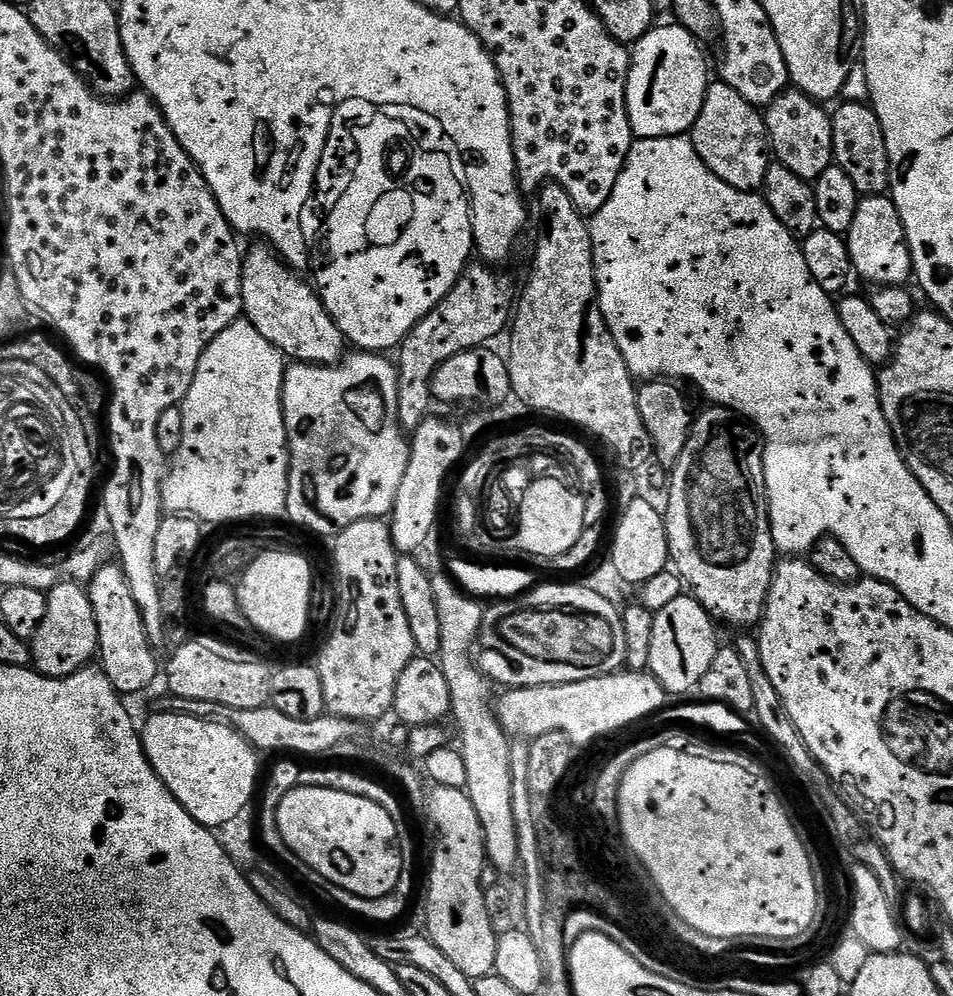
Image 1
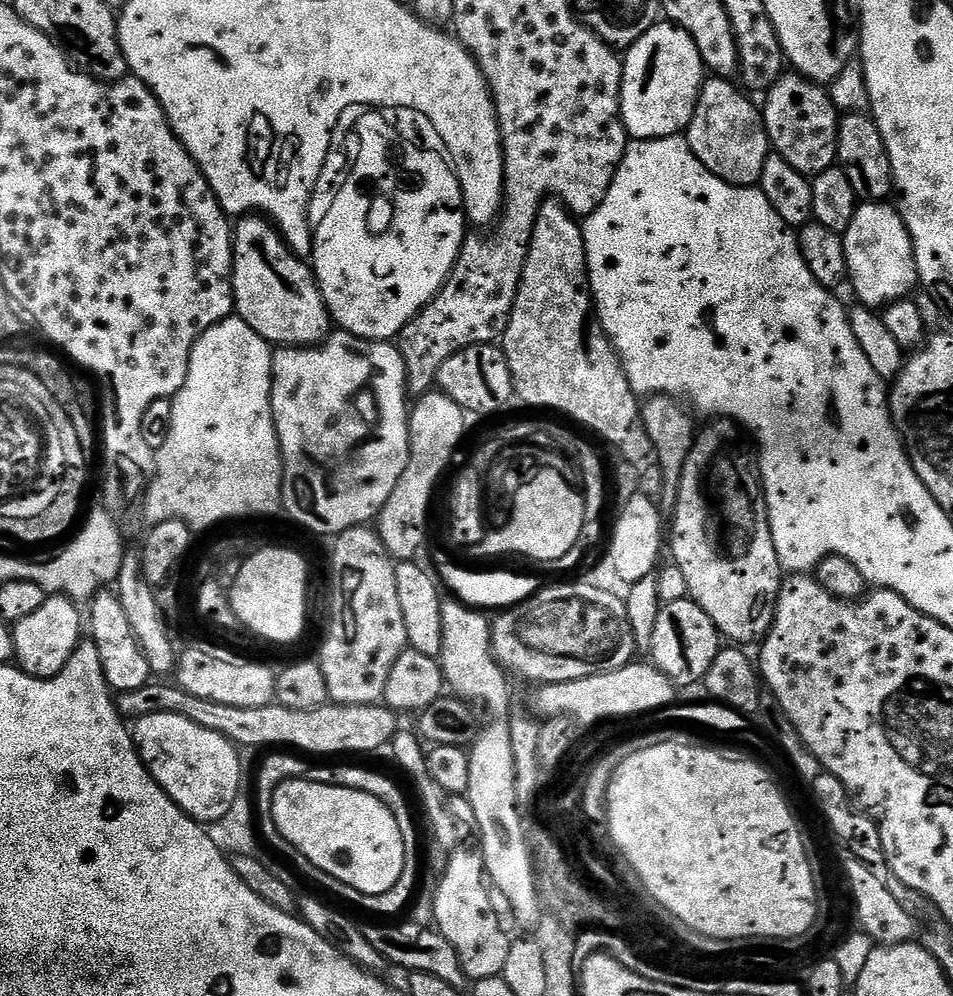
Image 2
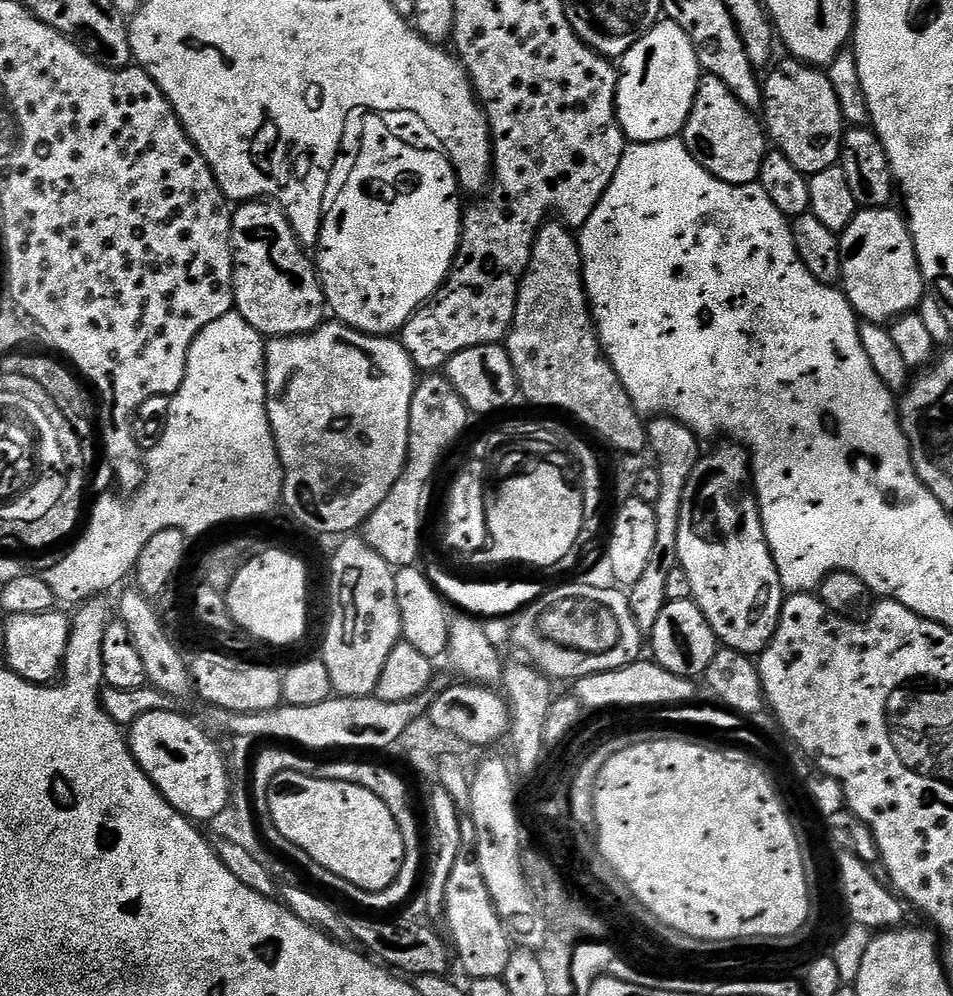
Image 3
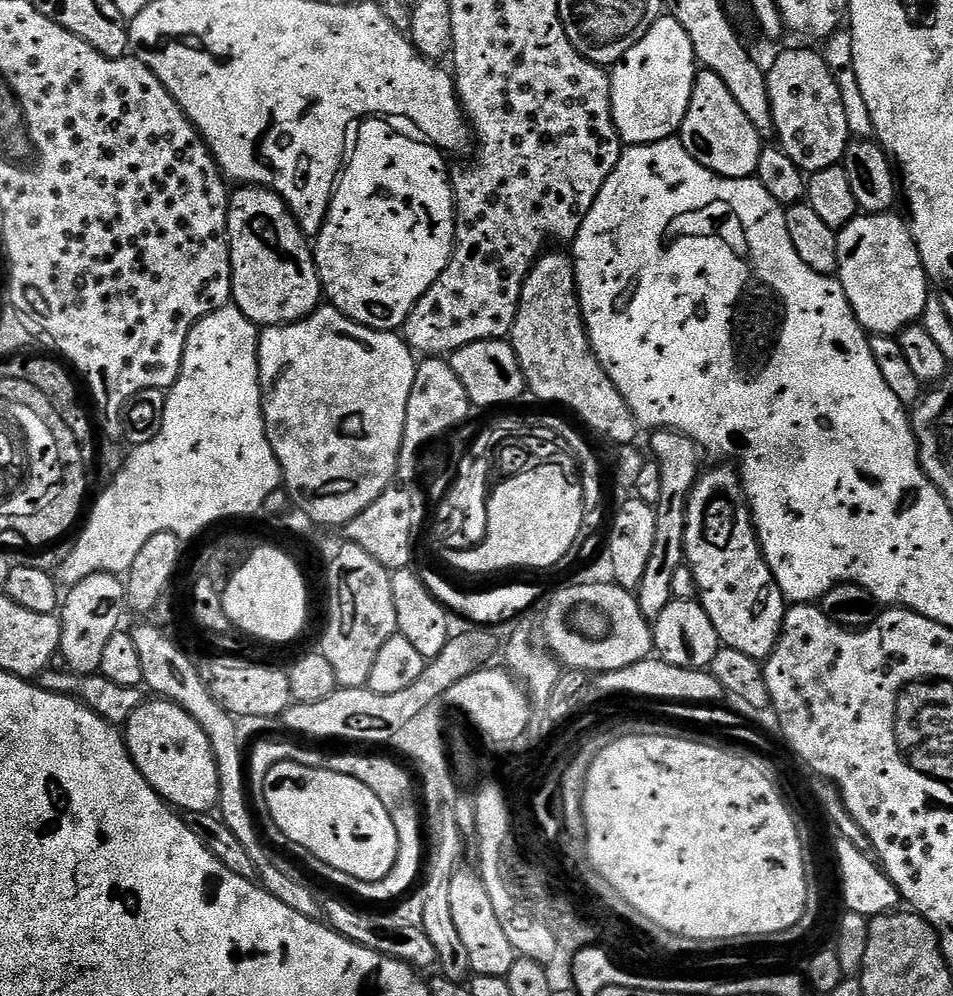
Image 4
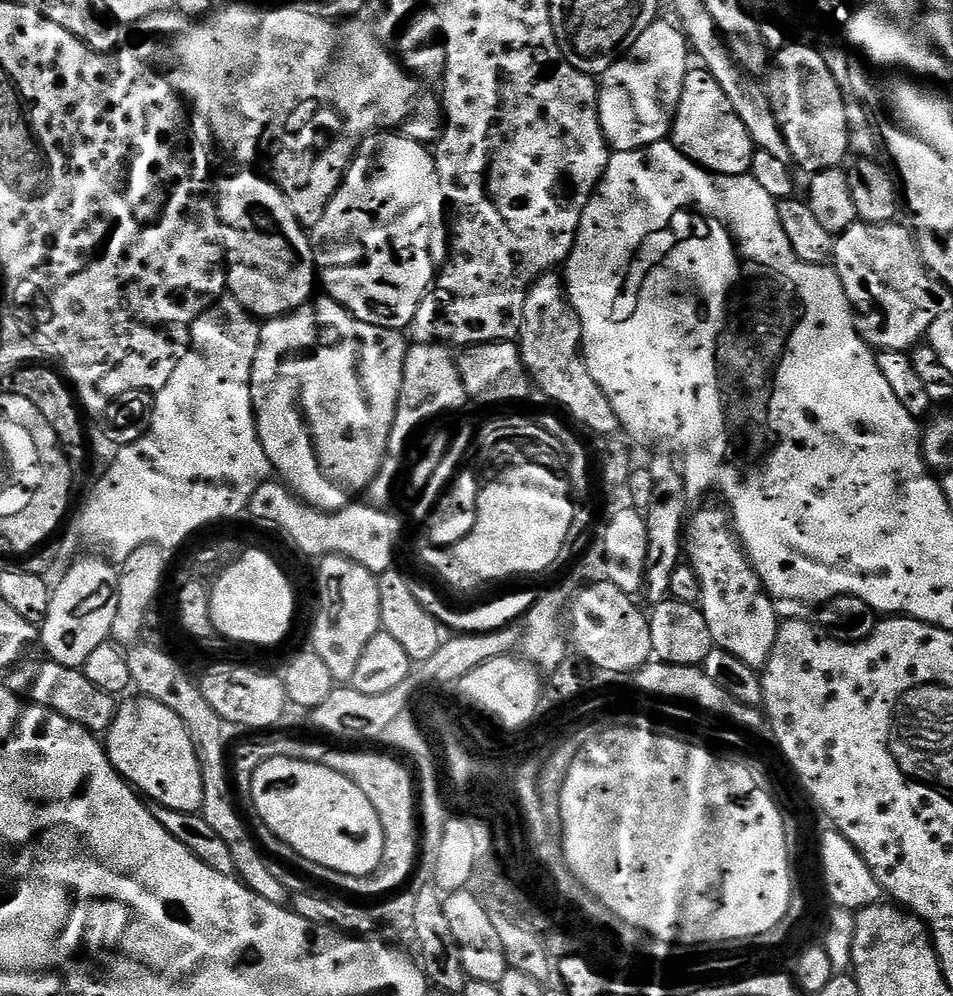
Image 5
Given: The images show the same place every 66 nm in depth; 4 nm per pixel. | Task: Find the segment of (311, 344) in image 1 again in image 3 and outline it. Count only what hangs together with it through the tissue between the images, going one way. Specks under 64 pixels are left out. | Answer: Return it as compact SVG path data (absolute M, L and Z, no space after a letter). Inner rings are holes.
M267 199L249 200L241 203L237 208L240 209L235 209L232 212L232 293L236 299L234 305L235 311L239 312L243 320L250 322L250 326L254 326L254 330L258 330L261 336L265 338L301 336L319 328L326 320L326 301L324 298L324 288L320 284L320 274L316 270L313 257L303 253L304 245L300 243L300 240L294 234L294 230L290 226L288 216L284 213L284 209L279 204L269 202Z

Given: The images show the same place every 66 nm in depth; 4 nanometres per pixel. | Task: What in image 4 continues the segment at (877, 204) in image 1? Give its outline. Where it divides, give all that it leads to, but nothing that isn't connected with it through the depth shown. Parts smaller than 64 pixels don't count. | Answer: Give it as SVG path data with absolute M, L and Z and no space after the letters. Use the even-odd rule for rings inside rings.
M877 212L875 214L857 214L845 228L839 229L836 241L838 242L838 279L842 290L846 294L846 298L850 302L850 306L854 310L856 320L864 327L865 332L872 336L896 336L904 328L917 323L923 317L926 310L926 302L930 299L930 281L928 273L924 270L924 263L918 254L918 246L912 237L912 229L903 219L902 221L896 217L896 214L889 214L887 212Z

